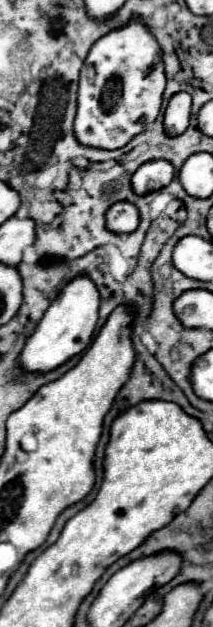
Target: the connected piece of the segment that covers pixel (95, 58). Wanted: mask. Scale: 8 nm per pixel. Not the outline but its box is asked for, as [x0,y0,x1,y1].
[74,16,166,150]

